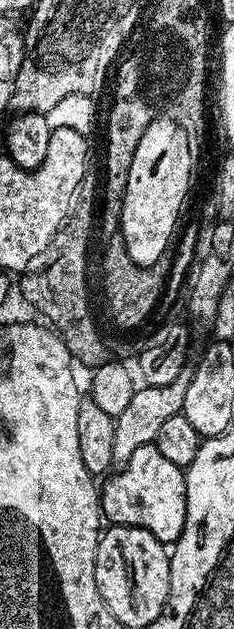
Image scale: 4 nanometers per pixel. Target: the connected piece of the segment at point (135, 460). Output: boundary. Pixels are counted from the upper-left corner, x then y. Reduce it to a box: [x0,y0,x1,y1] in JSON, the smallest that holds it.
[99,444,187,547]

